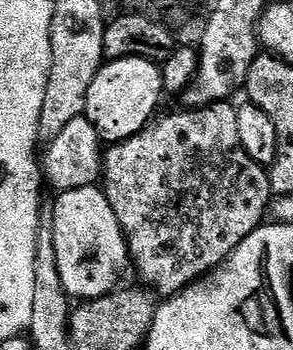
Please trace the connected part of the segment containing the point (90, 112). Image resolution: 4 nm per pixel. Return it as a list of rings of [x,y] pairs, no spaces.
[[[120,58],[114,62],[106,61],[101,67],[91,83],[91,92],[87,94],[84,117],[106,143],[127,140],[154,121],[157,105],[165,94],[161,69],[151,58]]]

